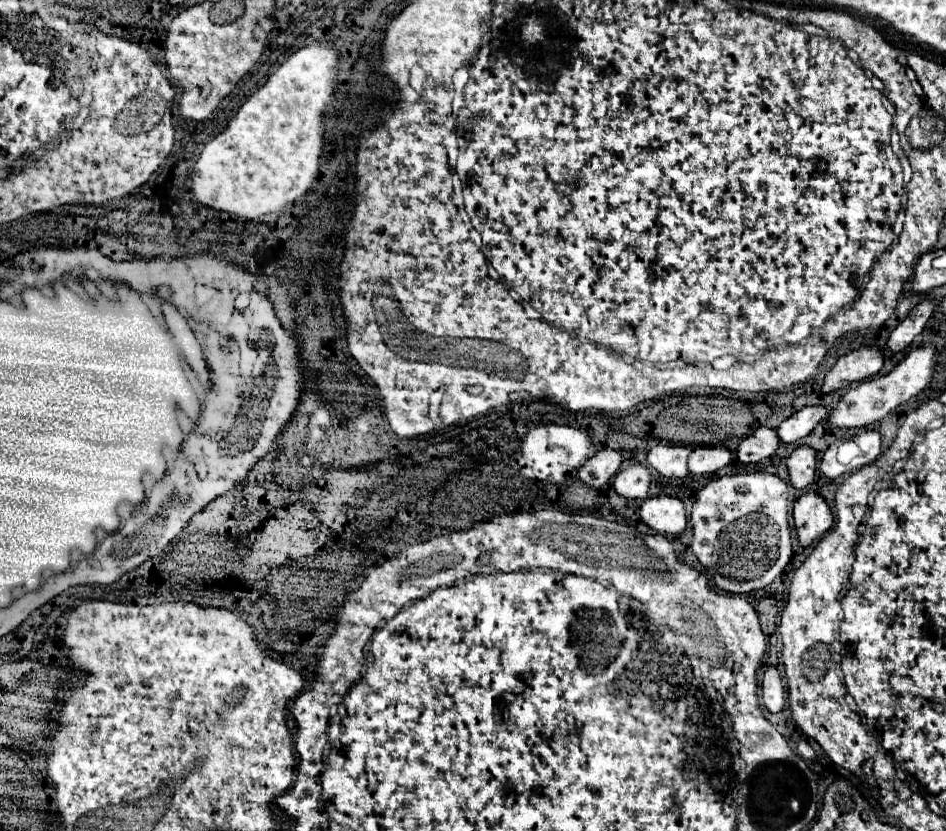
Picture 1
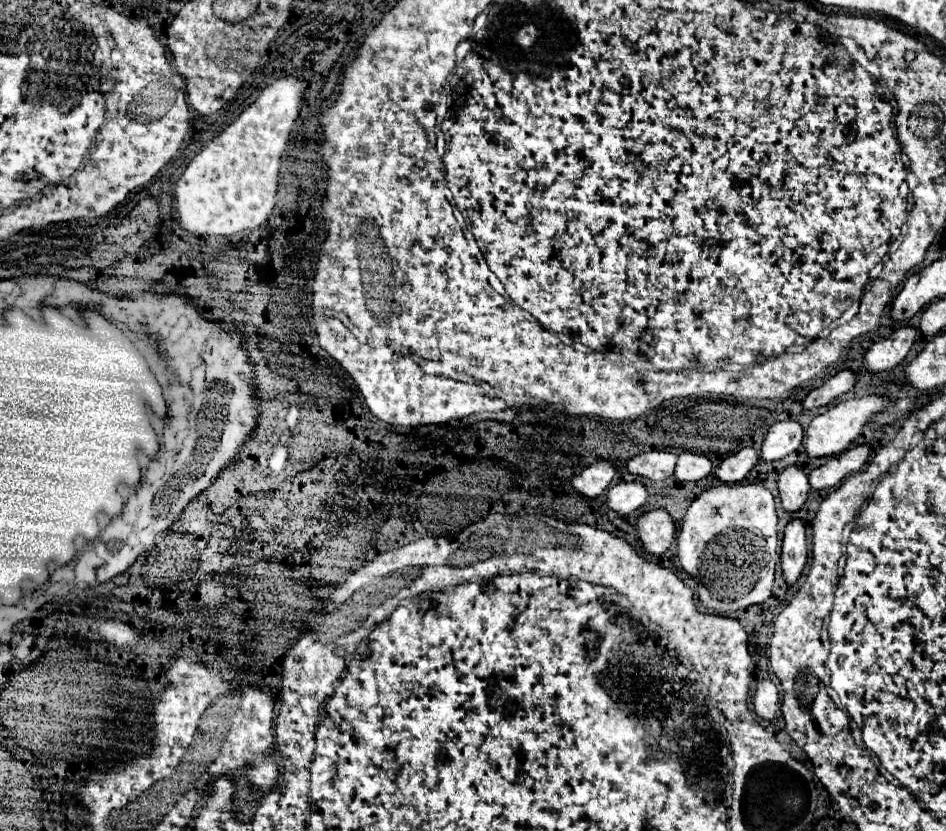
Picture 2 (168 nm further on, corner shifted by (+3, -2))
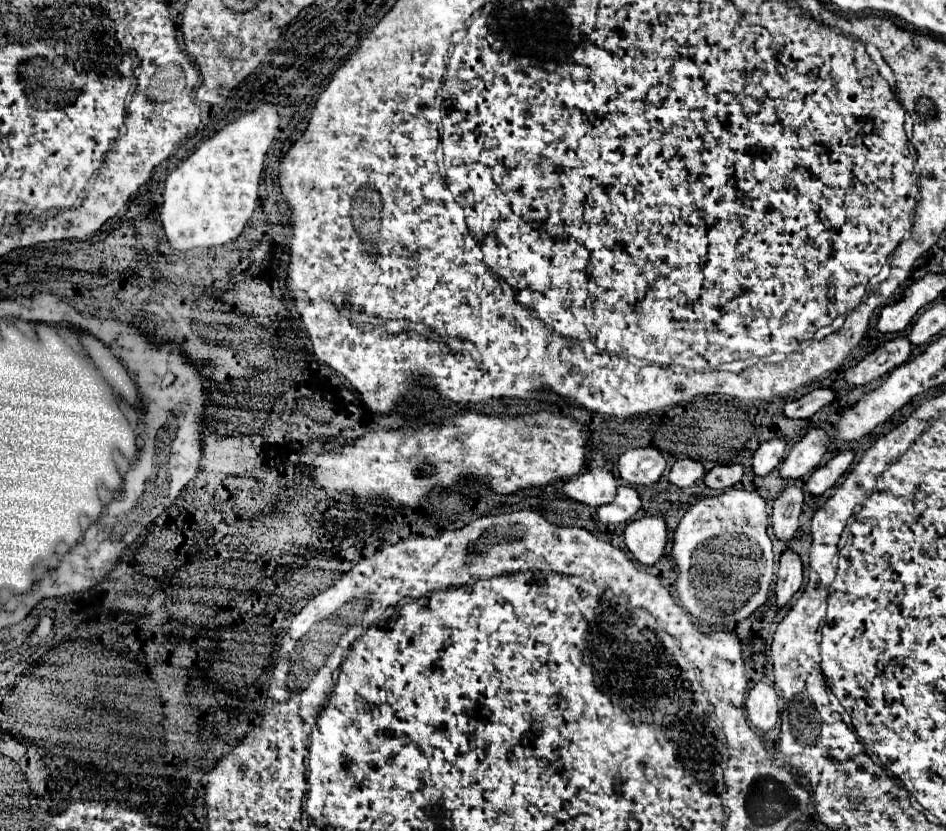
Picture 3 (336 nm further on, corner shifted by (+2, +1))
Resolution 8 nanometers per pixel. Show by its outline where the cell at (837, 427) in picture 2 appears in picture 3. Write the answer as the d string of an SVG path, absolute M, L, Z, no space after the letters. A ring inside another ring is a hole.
M811 428L787 454L781 464L781 476L789 480L805 478L811 474L831 448L831 432L825 428Z

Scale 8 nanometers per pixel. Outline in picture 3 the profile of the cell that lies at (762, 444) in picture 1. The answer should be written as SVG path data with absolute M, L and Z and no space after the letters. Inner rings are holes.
M727 464L727 466L715 466L707 472L705 484L713 490L725 490L735 486L745 472L743 464Z

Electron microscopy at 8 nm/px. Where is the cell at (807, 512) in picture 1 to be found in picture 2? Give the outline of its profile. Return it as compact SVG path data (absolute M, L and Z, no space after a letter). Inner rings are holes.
M792 519L784 531L782 539L782 573L788 585L794 585L802 575L808 561L808 545L806 545L806 523L800 519Z

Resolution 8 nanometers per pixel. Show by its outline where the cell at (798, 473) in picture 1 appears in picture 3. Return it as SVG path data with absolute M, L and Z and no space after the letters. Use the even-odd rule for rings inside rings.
M787 486L779 492L779 496L773 502L773 516L771 524L775 530L775 536L779 540L791 540L795 530L799 528L799 514L805 502L805 494L801 486Z

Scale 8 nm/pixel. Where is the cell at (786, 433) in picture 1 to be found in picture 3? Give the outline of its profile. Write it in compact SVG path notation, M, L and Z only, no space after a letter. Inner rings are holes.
M775 436L767 442L763 442L757 452L753 454L753 472L757 476L769 474L773 468L777 468L785 456L787 450L787 440L785 436Z

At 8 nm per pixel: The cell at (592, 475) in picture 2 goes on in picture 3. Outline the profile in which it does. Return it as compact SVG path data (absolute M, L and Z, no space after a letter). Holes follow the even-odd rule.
M591 468L585 474L577 474L565 482L563 492L583 504L599 506L613 500L617 490L615 476L605 468Z

